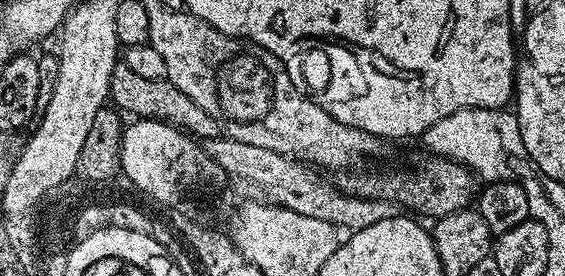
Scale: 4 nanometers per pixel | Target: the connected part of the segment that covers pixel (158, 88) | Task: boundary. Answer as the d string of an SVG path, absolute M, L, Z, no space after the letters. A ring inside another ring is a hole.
M122 62L115 65L111 75L109 100L120 113L128 112L131 118L161 120L175 125L176 128L182 129L202 141L211 140L221 132L217 118L213 118L213 114L205 114L205 110L201 110L201 106L197 106L197 102L193 102L193 98L188 98L183 91L177 90L177 86L173 86L171 80L140 78L134 70L129 70L129 66L125 66Z

